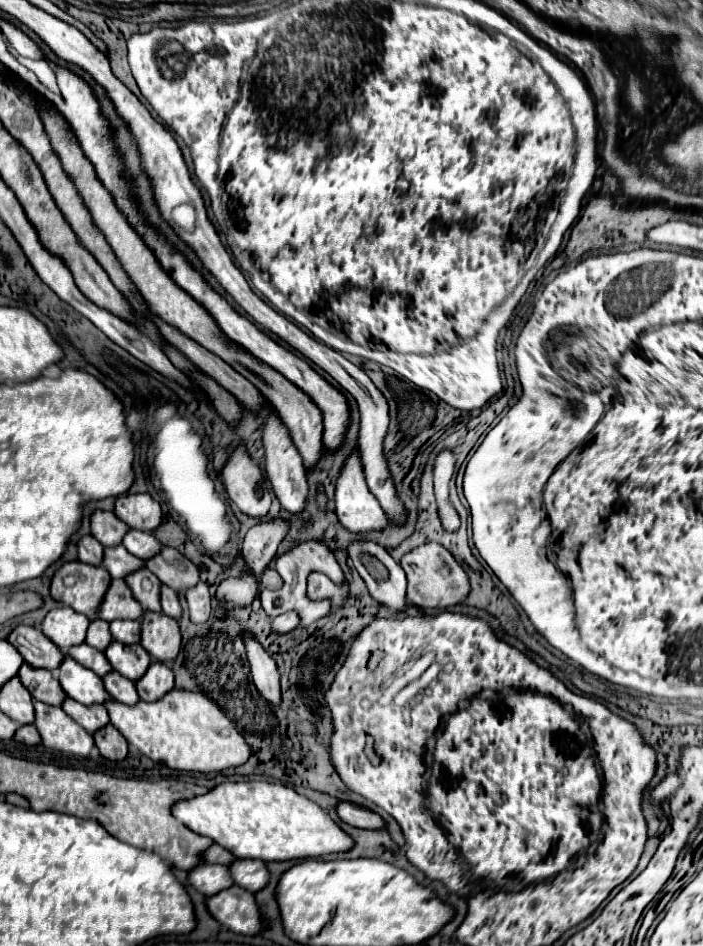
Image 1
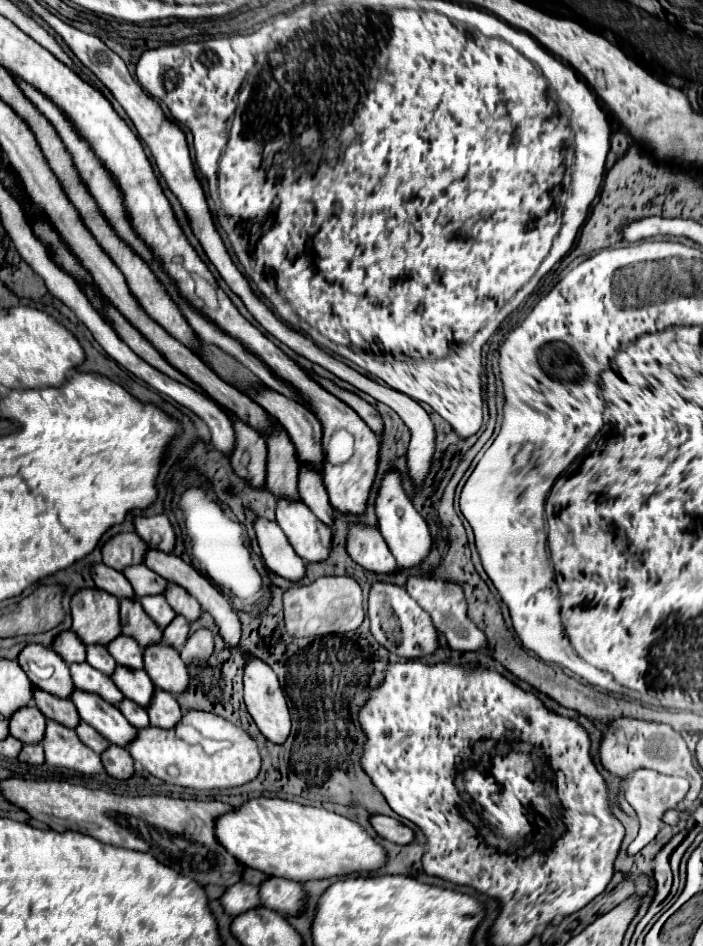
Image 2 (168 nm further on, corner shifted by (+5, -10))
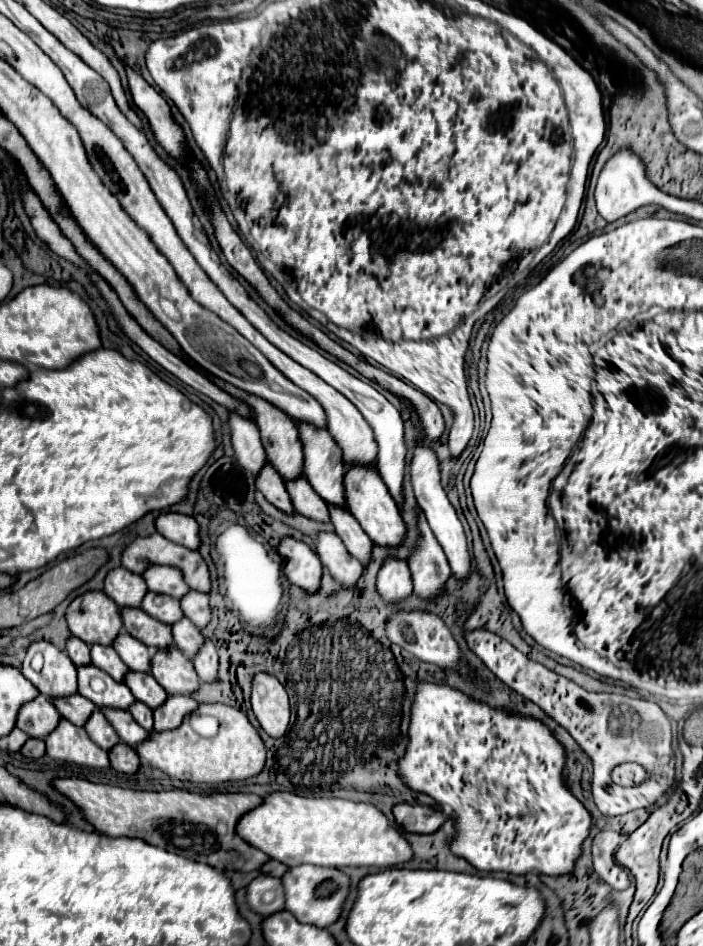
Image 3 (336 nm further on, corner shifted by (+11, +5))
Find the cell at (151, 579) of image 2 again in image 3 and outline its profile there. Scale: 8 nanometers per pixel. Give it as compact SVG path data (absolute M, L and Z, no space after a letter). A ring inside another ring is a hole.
M148 565L142 573L146 585L154 593L164 593L180 599L188 593L188 585L184 583L182 571L174 569L172 565Z

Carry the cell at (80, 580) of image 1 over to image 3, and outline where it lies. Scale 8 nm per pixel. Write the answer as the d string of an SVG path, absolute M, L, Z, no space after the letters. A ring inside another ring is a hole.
M104 591L78 595L66 609L66 621L70 631L88 645L110 645L122 629L120 609Z

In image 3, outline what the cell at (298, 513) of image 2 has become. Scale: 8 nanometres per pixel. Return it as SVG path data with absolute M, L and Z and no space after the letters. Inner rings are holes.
M318 531L312 537L312 543L318 559L330 569L332 577L344 587L354 587L362 575L362 565L358 559L350 557L348 549L342 545L342 539L332 531Z

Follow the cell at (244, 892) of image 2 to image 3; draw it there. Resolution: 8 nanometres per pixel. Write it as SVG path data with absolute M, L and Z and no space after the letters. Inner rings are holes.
M258 875L256 879L252 879L246 887L246 903L254 913L262 917L284 909L284 893L282 893L280 879L266 877L266 875ZM268 891L274 891L274 899L270 903L264 901L264 895Z

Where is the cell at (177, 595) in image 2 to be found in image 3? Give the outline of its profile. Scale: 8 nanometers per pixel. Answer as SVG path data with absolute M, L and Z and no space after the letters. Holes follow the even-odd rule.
M190 589L186 593L186 597L180 599L182 611L184 615L198 625L198 629L202 629L208 621L210 621L210 607L208 607L208 595L206 593L198 593L196 589Z

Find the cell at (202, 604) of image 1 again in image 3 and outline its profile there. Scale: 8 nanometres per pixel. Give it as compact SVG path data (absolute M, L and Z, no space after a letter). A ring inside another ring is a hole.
M206 637L202 643L202 649L198 649L196 657L192 659L192 665L202 681L214 681L216 669L218 669L218 653L214 643Z

